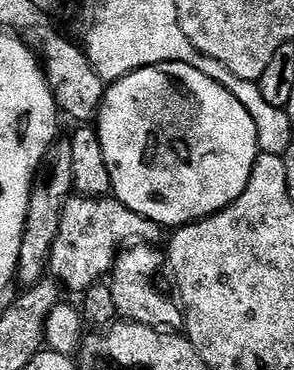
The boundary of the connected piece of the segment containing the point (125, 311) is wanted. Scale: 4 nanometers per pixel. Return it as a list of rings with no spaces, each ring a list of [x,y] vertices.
[[[135,243],[124,248],[116,257],[115,268],[109,274],[115,312],[120,318],[139,325],[148,325],[160,331],[179,331],[184,328],[182,308],[165,294],[155,293],[155,276],[162,265],[164,268],[165,257],[156,246]]]

